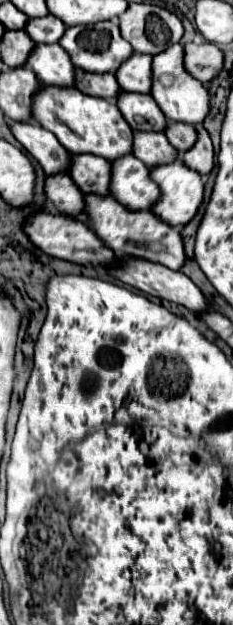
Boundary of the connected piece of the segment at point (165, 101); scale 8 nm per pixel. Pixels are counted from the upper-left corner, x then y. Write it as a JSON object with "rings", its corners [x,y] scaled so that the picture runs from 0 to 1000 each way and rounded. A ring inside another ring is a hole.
{"rings":[[[773,70],[730,74],[721,80],[652,90],[652,144],[644,144],[644,150],[721,192],[858,198],[893,182],[893,144],[867,131],[850,131],[790,112],[781,90],[790,90],[790,77]]]}

